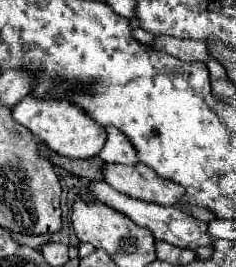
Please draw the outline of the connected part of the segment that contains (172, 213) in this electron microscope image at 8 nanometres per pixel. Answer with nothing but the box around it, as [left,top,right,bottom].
[88,180,212,248]

